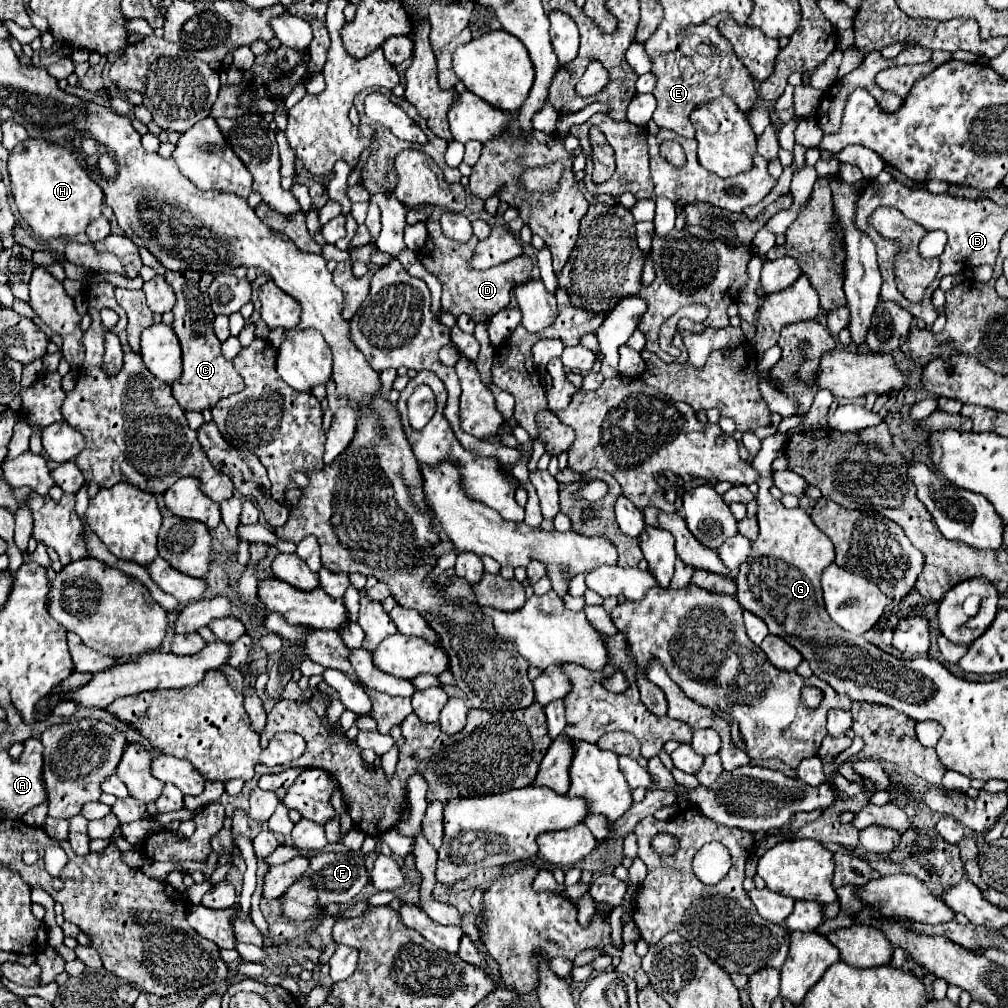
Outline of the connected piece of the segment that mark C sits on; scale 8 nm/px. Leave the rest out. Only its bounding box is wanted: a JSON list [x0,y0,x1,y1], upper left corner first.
[165,270,243,410]

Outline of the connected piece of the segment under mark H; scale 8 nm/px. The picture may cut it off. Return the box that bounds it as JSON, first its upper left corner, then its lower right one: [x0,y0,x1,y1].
[7,138,105,240]

